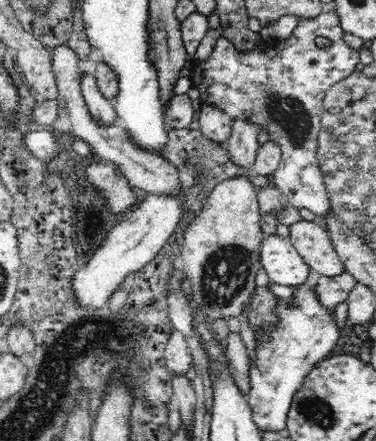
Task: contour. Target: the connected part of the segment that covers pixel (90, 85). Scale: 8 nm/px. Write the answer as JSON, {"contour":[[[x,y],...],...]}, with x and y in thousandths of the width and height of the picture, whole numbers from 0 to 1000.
{"contour":[[[223,168],[215,177],[215,211],[221,227],[229,231],[234,256],[250,274],[261,274],[274,286],[306,281],[314,274],[314,263],[306,249],[303,229],[285,227],[258,184],[239,168]]]}

